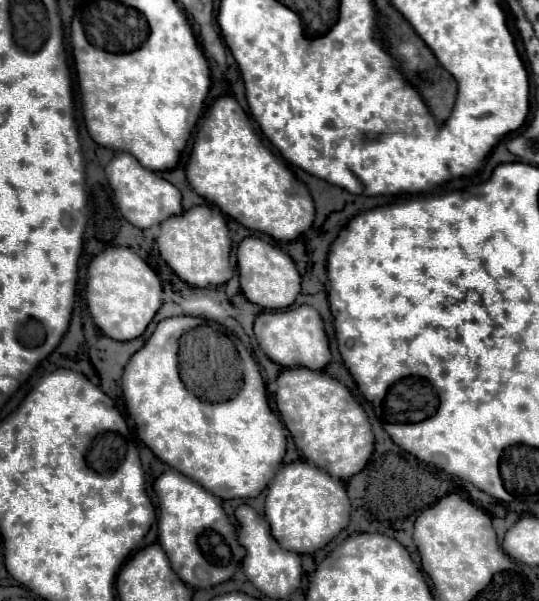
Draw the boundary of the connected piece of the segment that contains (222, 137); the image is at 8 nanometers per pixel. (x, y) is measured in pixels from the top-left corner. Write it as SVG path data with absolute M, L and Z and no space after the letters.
M225 95L214 100L208 117L204 119L204 123L200 125L196 133L192 157L186 165L186 177L188 177L190 187L200 197L218 205L226 215L230 215L244 227L266 233L274 237L276 241L298 239L304 231L310 229L314 221L314 201L310 199L310 193L306 191L302 183L298 185L292 171L284 163L278 163L272 151L262 145L250 117L244 113L244 109L238 105L238 101L232 95Z

